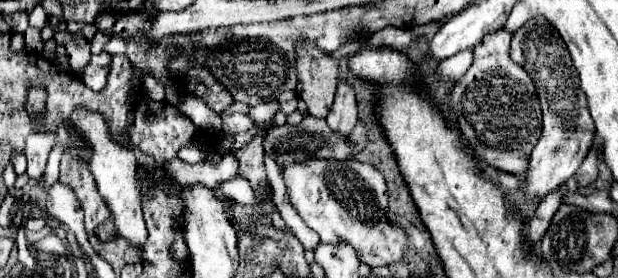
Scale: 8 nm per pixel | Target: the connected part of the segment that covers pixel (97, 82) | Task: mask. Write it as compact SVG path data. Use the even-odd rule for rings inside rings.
M101 52L97 56L91 58L91 62L87 64L81 80L85 86L89 86L95 92L101 92L107 84L107 76L109 76L109 66L111 66L111 54Z

